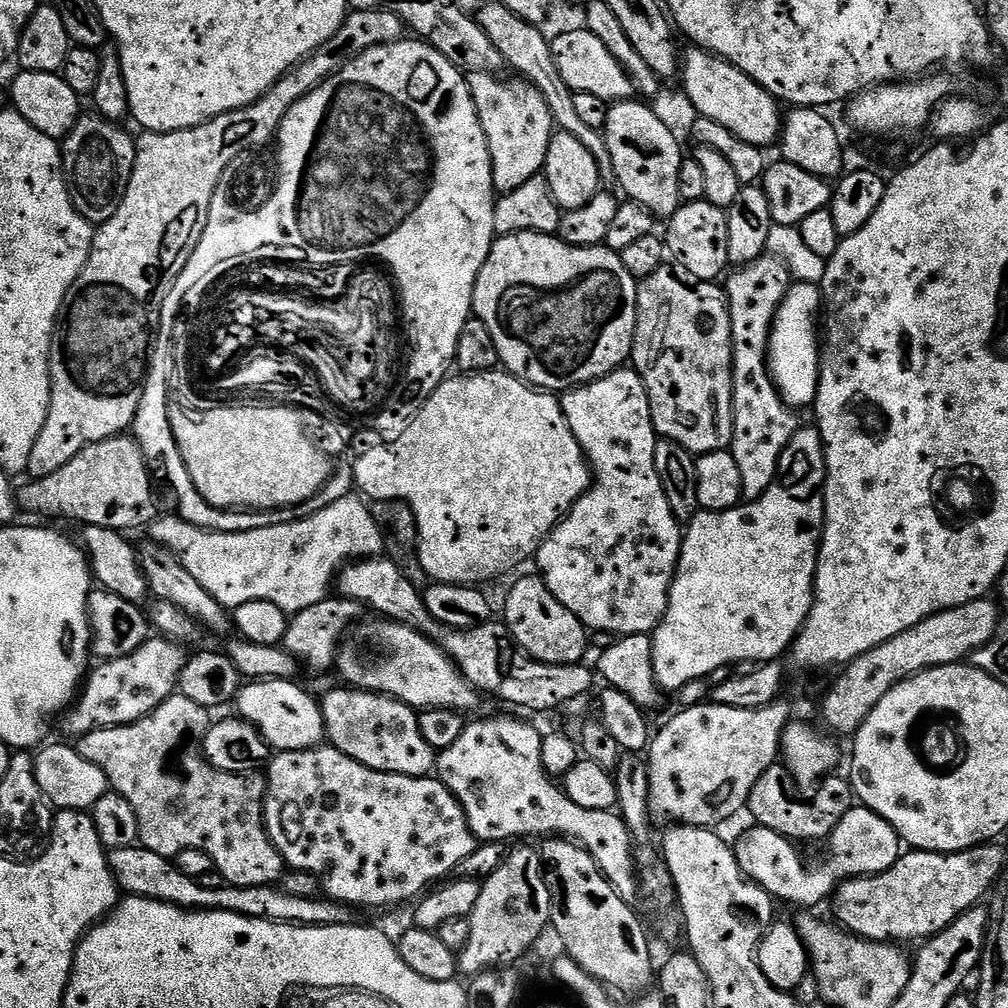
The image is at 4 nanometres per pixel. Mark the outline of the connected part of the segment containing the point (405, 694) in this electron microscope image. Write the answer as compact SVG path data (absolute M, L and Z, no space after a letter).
M383 618L368 619L351 625L338 645L334 664L340 667L340 676L344 679L341 681L347 687L381 692L417 710L451 708L468 714L471 708L479 706L481 697L476 689L434 641L405 624Z

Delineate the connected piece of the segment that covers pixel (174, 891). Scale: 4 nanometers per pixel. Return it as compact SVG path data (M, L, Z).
M139 843L134 846L126 846L122 850L109 851L108 865L121 893L129 896L145 896L185 910L242 914L246 918L269 920L275 924L296 924L299 928L325 928L326 926L351 924L354 920L353 909L347 904L316 896L294 898L294 894L286 894L283 887L271 884L234 886L224 882L218 888L204 888L200 885L199 880L182 874L182 870L178 870L176 863L169 857L154 854L154 850L145 848Z

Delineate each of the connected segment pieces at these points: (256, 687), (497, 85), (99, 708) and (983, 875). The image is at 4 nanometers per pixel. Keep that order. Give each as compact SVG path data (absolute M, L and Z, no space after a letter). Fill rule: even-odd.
M295 679L252 680L245 683L234 701L235 715L253 724L269 748L276 752L297 752L307 748L319 748L325 743L324 715L320 700L308 697L304 688L296 685Z
M474 72L467 77L468 89L472 95L478 118L482 122L482 130L488 135L488 149L492 159L494 186L497 193L503 194L510 190L518 190L518 186L522 186L522 182L530 182L532 176L539 176L543 173L546 150L549 149L555 120L540 92L527 81L512 78L516 80L506 82L500 79L504 78L486 72Z
M156 634L138 646L134 654L126 654L126 658L97 663L88 672L74 703L63 713L65 734L72 736L68 738L79 738L99 728L133 724L153 712L177 691L180 671L189 658L184 648L183 643Z
M989 842L978 848L968 848L965 852L905 851L894 866L890 866L890 870L873 876L856 876L836 885L830 897L832 912L836 915L835 923L861 940L877 940L880 944L904 946L907 940L927 941L955 922L963 912L977 907L991 893L1006 866L1000 846L999 843Z

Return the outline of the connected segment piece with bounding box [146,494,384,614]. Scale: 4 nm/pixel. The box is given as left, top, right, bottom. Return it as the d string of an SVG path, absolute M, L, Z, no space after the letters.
M349 494L310 514L310 518L245 532L211 532L209 528L199 528L186 522L178 514L160 514L147 525L146 536L155 544L170 549L174 558L178 558L178 562L182 562L182 566L186 566L191 576L201 584L202 590L206 590L206 594L214 594L214 598L218 598L226 610L235 610L243 603L261 600L274 603L284 613L295 614L306 610L306 606L314 606L314 602L328 599L330 589L345 564L376 558L383 553L384 543L378 522L374 522L373 509L367 506L369 507L359 495Z

